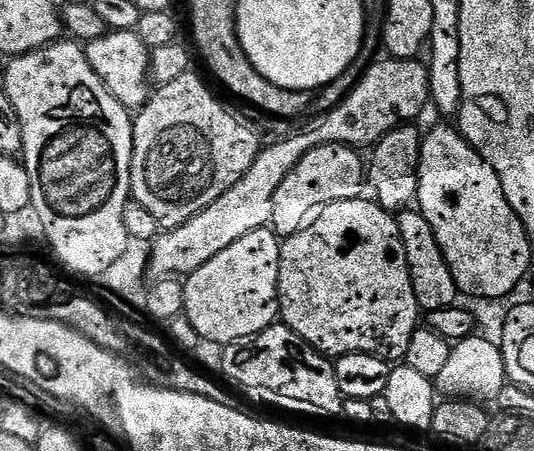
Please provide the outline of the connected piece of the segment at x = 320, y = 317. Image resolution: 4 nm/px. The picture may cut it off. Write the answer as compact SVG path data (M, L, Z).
M365 199L326 204L313 218L317 220L310 219L296 232L286 235L281 246L277 291L280 319L318 352L333 358L347 352L404 354L419 327L419 305L394 213L382 208L376 199Z

